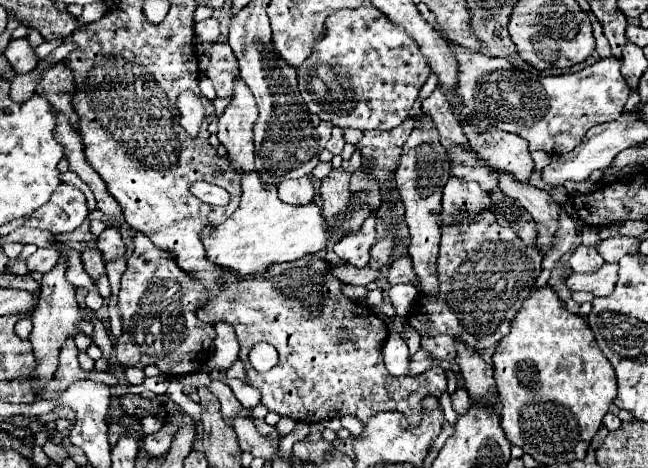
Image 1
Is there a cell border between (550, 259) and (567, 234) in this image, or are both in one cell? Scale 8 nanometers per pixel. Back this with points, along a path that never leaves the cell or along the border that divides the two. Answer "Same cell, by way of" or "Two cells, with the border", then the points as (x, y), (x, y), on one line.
Same cell, by way of (560, 247)

